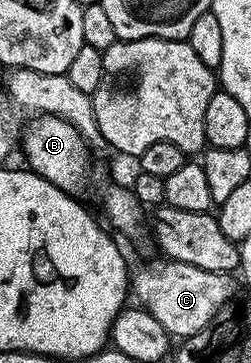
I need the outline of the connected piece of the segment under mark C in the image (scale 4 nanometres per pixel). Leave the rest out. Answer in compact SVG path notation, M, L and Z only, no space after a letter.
M161 260L133 270L133 296L134 293L138 296L137 304L147 309L171 338L185 339L196 335L204 327L208 327L218 310L226 308L235 296L233 276L230 273L204 271L183 261Z

